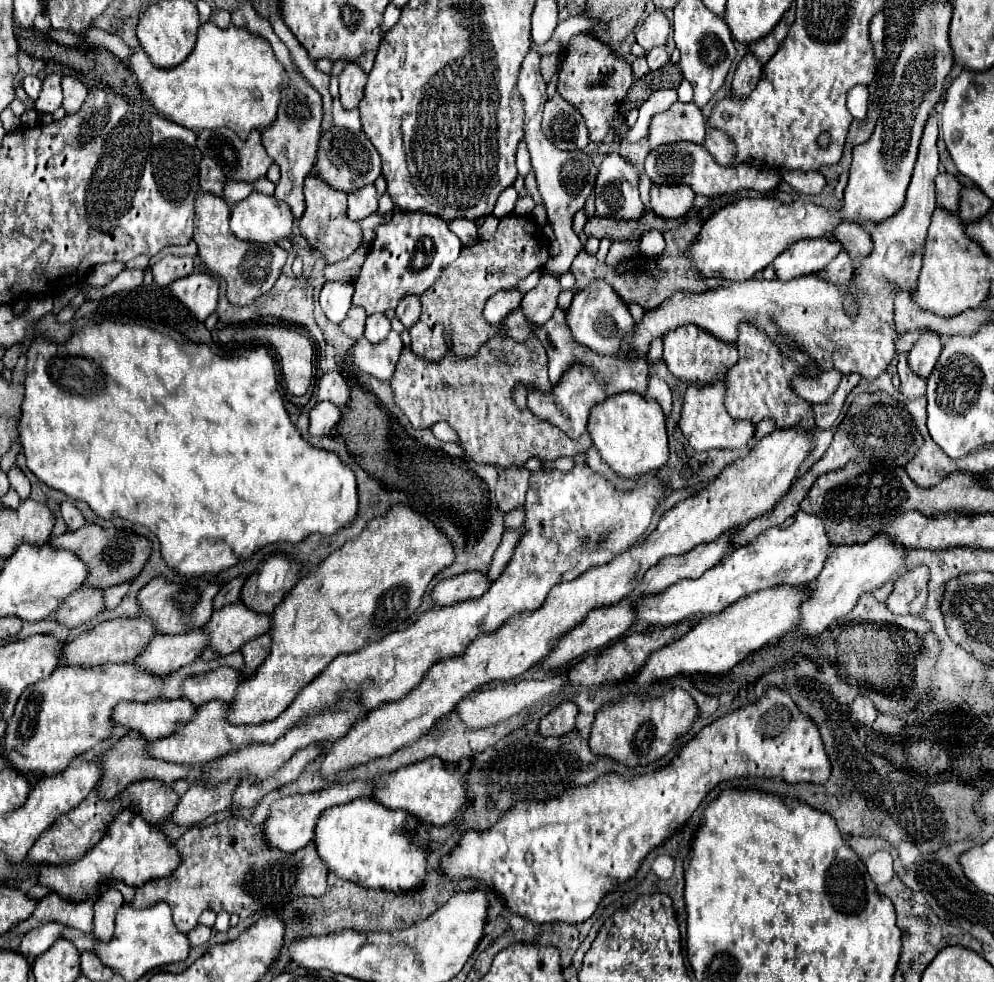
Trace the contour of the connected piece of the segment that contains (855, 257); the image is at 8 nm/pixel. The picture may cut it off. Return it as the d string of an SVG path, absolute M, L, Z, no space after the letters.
M852 222L840 224L840 228L834 232L834 238L848 252L852 268L858 268L860 264L864 264L862 260L866 260L872 254L874 242L872 242L870 234L864 232L864 228L858 226L858 224L852 224Z

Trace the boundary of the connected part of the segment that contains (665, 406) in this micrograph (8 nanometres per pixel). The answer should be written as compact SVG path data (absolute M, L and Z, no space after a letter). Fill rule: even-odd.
M650 376L650 380L648 380L648 390L646 390L644 398L656 400L656 402L662 406L662 410L664 410L666 416L668 416L670 410L672 410L672 398L670 398L670 396L672 396L672 394L670 394L668 384L666 384L662 378L658 378L658 376Z

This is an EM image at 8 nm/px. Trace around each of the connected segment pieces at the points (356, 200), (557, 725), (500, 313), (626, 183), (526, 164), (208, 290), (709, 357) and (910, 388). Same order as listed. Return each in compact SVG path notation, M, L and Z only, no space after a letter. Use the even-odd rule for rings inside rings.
M364 186L352 194L348 194L348 218L358 222L366 216L374 214L378 206L378 194L374 186Z
M562 702L540 720L538 732L542 736L564 736L576 728L576 716L578 706L574 702Z
M500 290L494 296L490 296L490 300L486 302L484 308L484 316L488 324L502 324L502 320L506 320L506 312L512 314L514 310L520 308L524 294L518 290Z
M618 152L604 158L596 178L596 216L640 220L646 208L638 196L638 174Z
M522 137L518 145L518 174L520 176L526 176L531 168L530 154L528 148L526 148L526 144L524 144L524 137Z
M192 272L176 280L170 290L182 300L198 320L206 320L218 308L218 280L204 272Z
M684 325L670 330L664 336L664 360L670 368L670 372L684 382L714 382L726 374L728 368L732 368L738 360L736 346L730 342L722 342L710 332L704 332L695 325Z
M898 354L898 376L900 376L900 392L908 398L922 396L926 392L926 380L910 370L906 354Z

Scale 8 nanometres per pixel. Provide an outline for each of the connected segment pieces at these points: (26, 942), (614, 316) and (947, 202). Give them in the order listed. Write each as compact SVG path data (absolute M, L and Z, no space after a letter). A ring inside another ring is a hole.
M54 922L54 924L44 924L42 928L34 928L32 932L28 932L22 938L20 944L20 952L22 954L32 954L32 956L40 956L44 954L56 940L62 938L62 930L64 926Z
M594 282L590 288L576 292L570 308L568 308L568 326L576 342L592 348L598 354L618 356L622 342L634 336L634 320L628 312L626 302L604 282Z
M946 172L936 176L936 200L940 208L956 214L960 208L960 196L962 196L962 184L954 176Z

